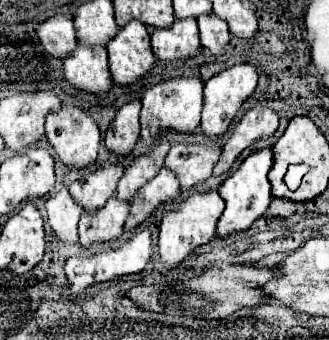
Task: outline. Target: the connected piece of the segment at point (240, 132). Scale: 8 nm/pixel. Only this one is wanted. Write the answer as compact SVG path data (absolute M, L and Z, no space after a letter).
M258 103L254 105L244 117L242 121L236 125L232 137L228 139L228 143L222 149L220 161L214 167L214 175L224 175L230 171L230 167L234 165L234 161L238 159L238 155L248 149L252 143L256 143L258 139L266 139L272 137L278 129L278 115L266 107L266 103Z

